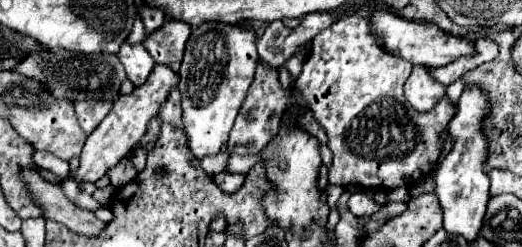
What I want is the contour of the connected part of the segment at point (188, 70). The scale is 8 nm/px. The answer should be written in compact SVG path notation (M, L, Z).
M215 23L193 29L185 47L177 83L181 91L183 129L193 157L203 159L221 151L221 145L229 139L229 131L233 129L235 117L245 101L247 89L253 83L257 61L259 55L255 47L255 33L251 29Z

